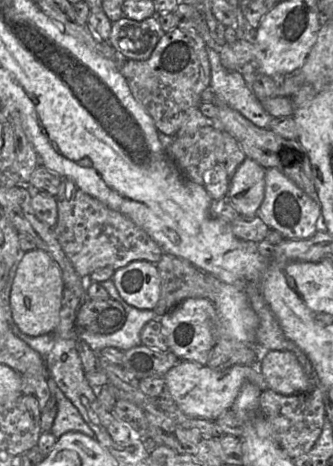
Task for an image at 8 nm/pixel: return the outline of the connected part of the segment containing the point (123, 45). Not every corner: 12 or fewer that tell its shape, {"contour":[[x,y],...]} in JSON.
{"contour":[[156,16],[122,17],[109,43],[124,60],[151,56],[164,33]]}

